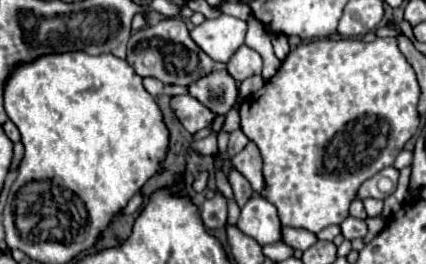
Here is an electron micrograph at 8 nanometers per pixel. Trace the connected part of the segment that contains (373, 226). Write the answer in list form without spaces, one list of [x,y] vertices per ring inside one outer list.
[[[381,214],[377,217],[367,217],[365,221],[368,226],[368,233],[364,238],[364,242],[368,244],[385,227],[385,217]]]

